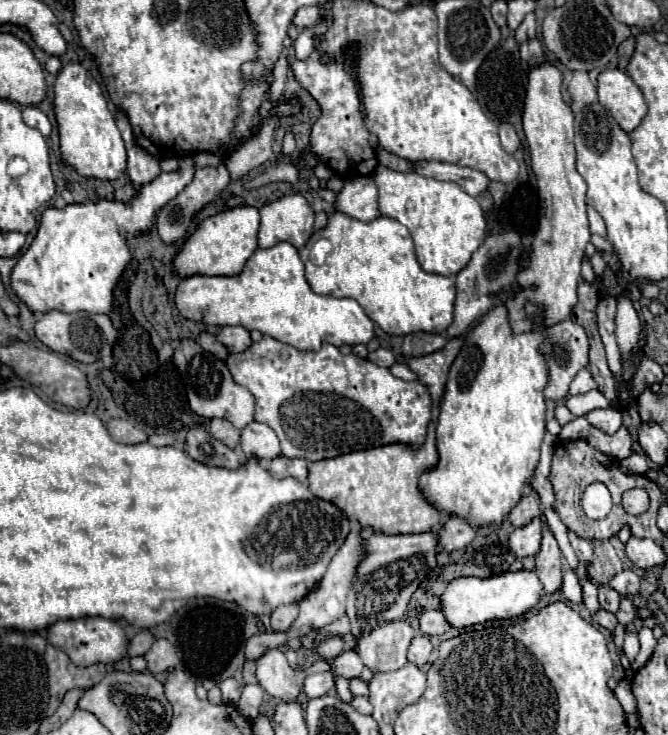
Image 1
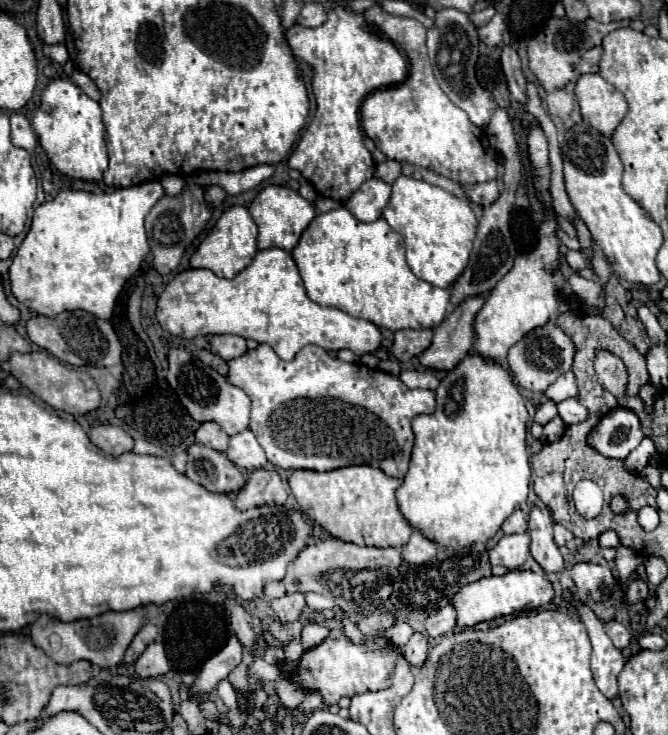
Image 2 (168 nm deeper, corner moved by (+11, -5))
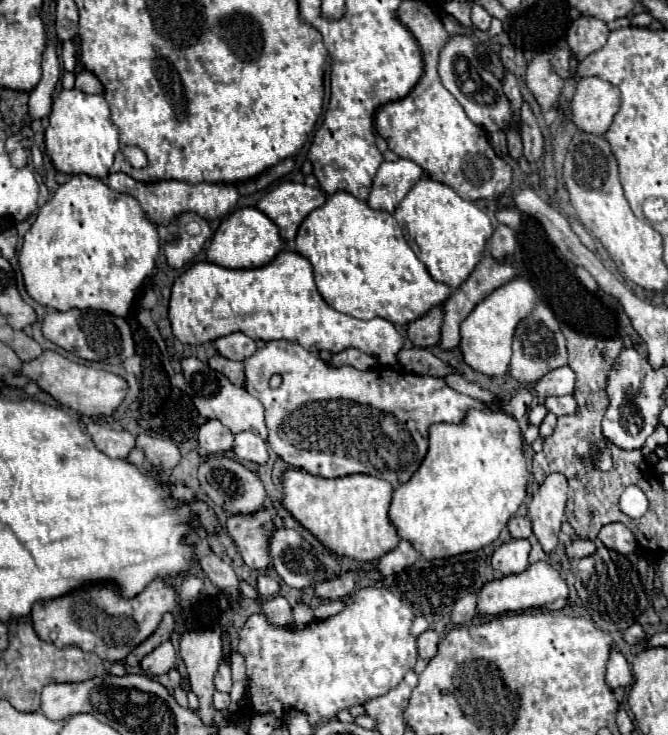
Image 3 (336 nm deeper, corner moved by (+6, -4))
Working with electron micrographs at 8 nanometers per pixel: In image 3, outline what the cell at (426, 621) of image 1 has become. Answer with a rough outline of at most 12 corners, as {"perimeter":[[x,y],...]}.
{"perimeter":[[463,595],[453,607],[457,625],[477,615],[477,595]]}

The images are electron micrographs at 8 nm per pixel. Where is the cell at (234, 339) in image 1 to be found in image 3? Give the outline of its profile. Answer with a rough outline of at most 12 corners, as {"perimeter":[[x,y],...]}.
{"perimeter":[[231,333],[215,341],[227,359],[243,361],[255,353],[255,339]]}

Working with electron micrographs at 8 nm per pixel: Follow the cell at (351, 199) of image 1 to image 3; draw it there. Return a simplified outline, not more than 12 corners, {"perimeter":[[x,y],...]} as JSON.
{"perimeter":[[409,159],[385,161],[367,203],[393,213],[425,171]]}

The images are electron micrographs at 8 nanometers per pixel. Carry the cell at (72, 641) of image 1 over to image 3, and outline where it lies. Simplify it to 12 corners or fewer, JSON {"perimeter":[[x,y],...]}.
{"perimeter":[[153,579],[85,583],[37,601],[37,635],[121,663],[175,607]]}

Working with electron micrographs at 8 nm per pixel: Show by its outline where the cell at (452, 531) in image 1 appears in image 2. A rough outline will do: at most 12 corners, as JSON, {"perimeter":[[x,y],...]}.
{"perimeter":[[416,530],[402,548],[404,560],[424,564],[438,552],[438,544]]}

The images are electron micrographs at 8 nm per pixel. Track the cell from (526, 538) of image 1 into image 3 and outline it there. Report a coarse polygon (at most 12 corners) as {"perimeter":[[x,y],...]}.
{"perimeter":[[511,539],[493,553],[491,565],[503,575],[523,573],[531,543]]}

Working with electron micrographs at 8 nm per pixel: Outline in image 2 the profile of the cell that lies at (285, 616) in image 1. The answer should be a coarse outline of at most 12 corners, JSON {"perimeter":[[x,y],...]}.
{"perimeter":[[302,594],[272,600],[272,618],[296,622],[304,610]]}

